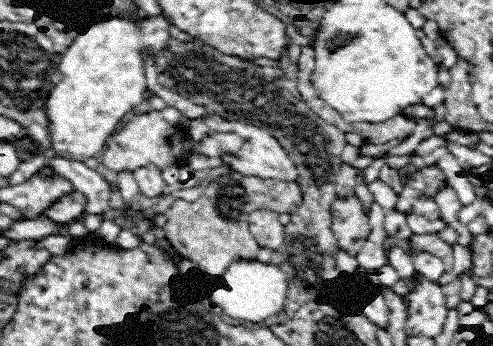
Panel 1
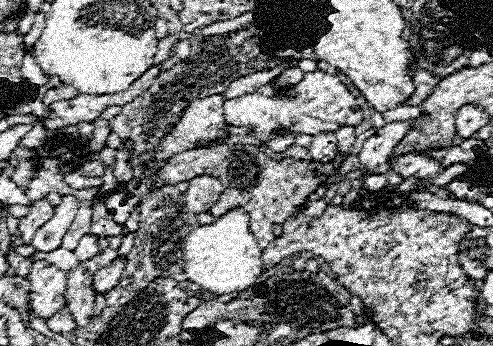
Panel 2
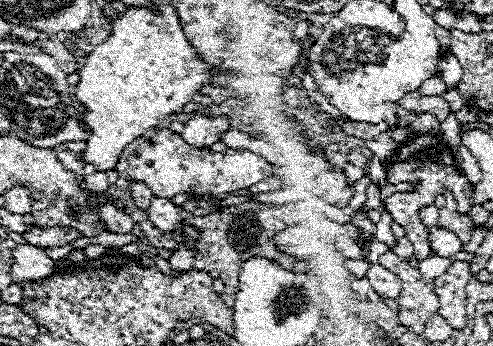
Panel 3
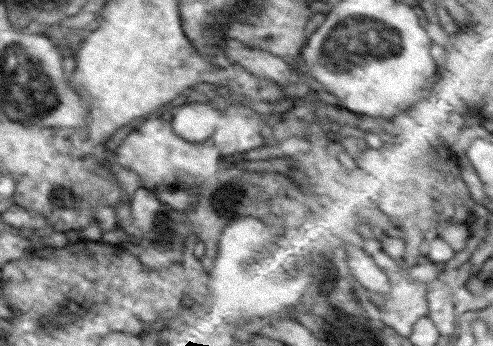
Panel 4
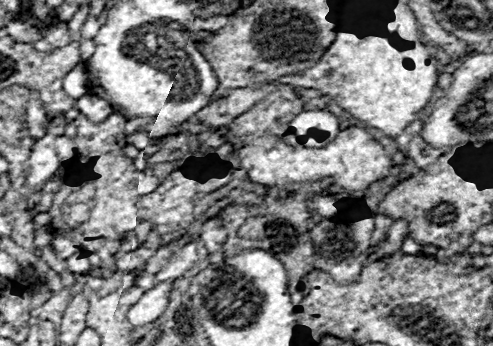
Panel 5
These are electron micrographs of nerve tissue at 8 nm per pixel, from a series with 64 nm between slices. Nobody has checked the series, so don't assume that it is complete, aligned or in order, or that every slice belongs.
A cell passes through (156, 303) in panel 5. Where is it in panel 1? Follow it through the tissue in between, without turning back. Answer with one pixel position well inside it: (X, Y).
(375, 309)

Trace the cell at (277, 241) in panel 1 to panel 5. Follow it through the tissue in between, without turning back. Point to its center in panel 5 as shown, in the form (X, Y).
(211, 234)

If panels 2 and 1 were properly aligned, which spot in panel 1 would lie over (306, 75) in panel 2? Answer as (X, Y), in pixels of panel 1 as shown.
(161, 112)

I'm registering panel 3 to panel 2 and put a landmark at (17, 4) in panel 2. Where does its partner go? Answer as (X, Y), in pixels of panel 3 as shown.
(459, 8)

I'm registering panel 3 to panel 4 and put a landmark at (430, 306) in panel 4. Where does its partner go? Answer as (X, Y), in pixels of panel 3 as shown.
(441, 301)

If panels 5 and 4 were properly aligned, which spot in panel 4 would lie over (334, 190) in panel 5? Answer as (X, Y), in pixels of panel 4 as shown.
(172, 183)

